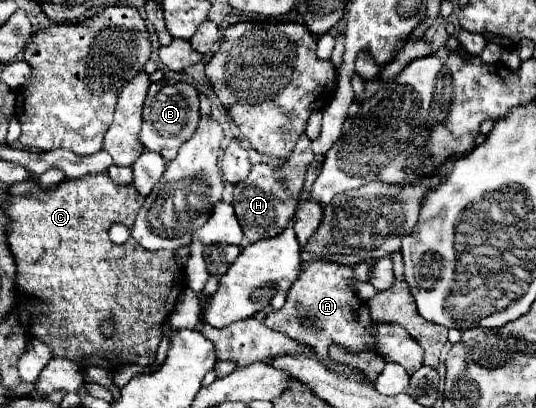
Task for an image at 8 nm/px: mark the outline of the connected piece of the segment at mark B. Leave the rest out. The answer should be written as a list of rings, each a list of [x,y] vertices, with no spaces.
[[[162,78],[160,82],[150,84],[150,90],[144,100],[144,112],[142,112],[142,130],[140,130],[140,142],[146,150],[158,152],[164,160],[174,160],[178,154],[178,148],[196,132],[200,110],[198,110],[198,90],[192,84]]]

